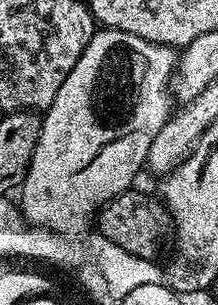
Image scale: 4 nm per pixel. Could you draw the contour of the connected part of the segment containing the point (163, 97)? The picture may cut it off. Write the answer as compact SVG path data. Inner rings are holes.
M102 27L100 30L94 31L92 38L87 42L87 46L79 58L79 62L75 62L71 74L67 74L67 78L63 78L63 86L59 86L59 94L55 94L51 106L44 109L41 133L35 144L30 166L19 184L21 186L21 200L19 199L21 214L33 227L46 228L49 232L55 232L57 235L66 238L77 238L73 236L87 231L89 224L91 228L97 213L104 208L108 200L113 200L119 194L130 191L134 187L133 179L140 174L141 168L143 172L146 167L151 142L155 142L159 130L163 130L163 126L169 121L169 117L174 111L175 100L170 93L170 80L174 69L177 67L178 57L178 53L174 49L168 48L166 44L147 42L135 34L127 34L118 28Z

